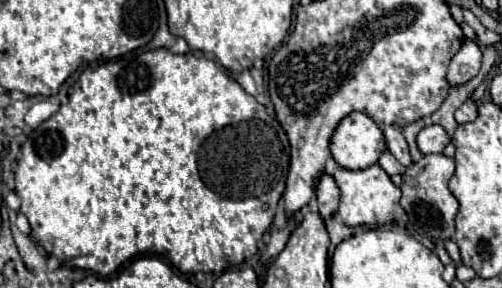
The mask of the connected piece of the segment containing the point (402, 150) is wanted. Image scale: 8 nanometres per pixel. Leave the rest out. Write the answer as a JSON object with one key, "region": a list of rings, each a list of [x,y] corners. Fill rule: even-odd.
{"region":[[[385,126],[383,134],[385,134],[385,140],[387,140],[387,148],[397,158],[397,162],[403,164],[403,166],[411,166],[413,160],[411,160],[409,146],[407,146],[407,140],[405,140],[401,128],[397,128],[397,126]]]}

